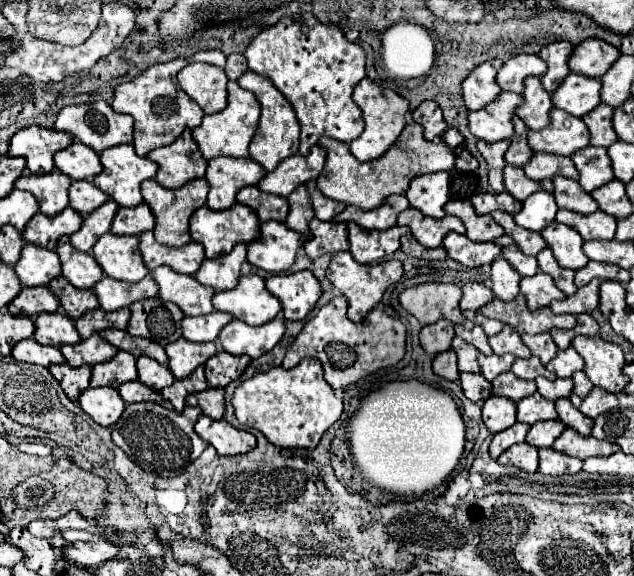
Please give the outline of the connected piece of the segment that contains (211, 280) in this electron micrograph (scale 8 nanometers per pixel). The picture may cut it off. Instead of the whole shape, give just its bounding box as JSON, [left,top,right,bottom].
[196,244,246,290]

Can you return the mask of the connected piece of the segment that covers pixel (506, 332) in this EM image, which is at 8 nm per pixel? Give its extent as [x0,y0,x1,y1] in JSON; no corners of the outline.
[490,324,532,358]

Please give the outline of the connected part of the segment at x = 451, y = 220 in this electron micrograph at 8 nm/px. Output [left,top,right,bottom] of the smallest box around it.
[398,208,466,248]

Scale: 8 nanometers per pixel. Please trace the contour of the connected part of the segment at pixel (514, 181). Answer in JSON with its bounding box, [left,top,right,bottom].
[504,166,542,200]

